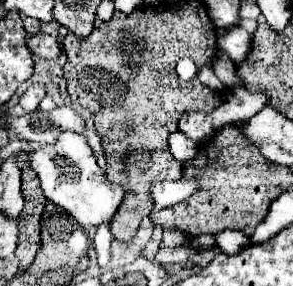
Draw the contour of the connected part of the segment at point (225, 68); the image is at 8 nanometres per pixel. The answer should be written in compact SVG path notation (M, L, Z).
M221 52L215 60L213 60L213 68L215 68L215 74L217 78L229 88L233 84L243 84L239 78L237 78L237 68L235 64L229 60L229 56L225 56L225 52Z

